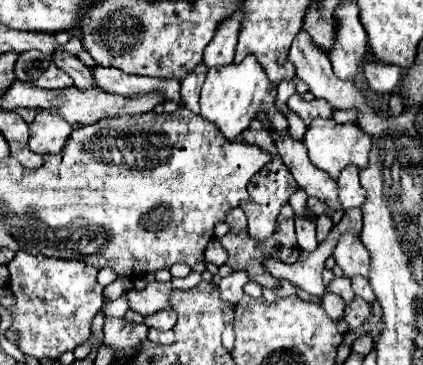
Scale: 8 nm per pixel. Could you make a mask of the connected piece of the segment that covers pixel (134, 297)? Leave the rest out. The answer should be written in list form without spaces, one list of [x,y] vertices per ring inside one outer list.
[[[152,282],[144,290],[130,290],[128,292],[130,310],[134,310],[142,316],[156,314],[170,306],[172,290],[174,290],[172,282]]]

